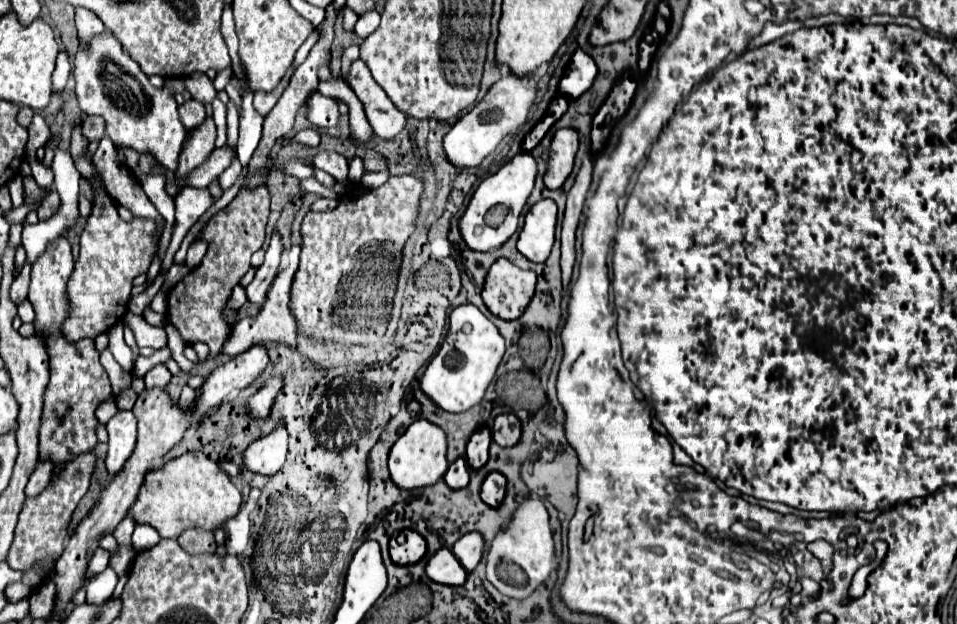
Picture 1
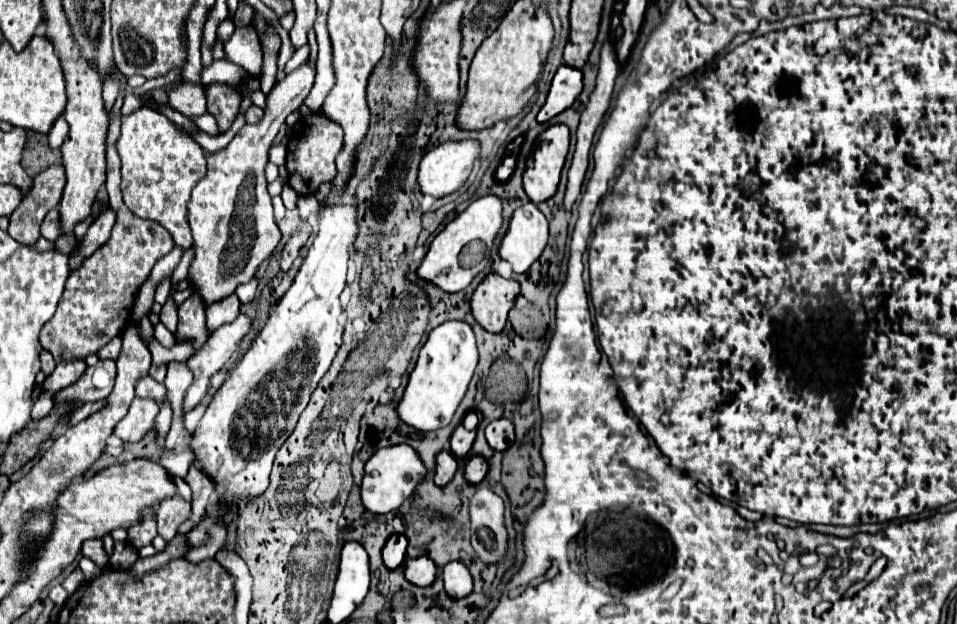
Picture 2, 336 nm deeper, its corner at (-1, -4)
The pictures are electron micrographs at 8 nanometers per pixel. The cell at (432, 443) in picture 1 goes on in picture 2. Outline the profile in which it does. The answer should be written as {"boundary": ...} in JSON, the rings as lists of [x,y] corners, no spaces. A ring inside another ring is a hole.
{"boundary":[[[408,444],[380,448],[364,464],[364,478],[360,486],[362,504],[372,514],[388,514],[396,510],[416,490],[418,482],[424,476],[426,476],[426,466],[422,464],[418,454]]]}

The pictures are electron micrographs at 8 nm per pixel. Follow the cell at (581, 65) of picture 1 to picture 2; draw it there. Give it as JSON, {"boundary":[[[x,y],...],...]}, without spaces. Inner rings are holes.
{"boundary":[[[560,66],[552,78],[546,104],[538,112],[538,122],[548,122],[566,108],[570,108],[580,90],[582,90],[582,72],[576,68]]]}

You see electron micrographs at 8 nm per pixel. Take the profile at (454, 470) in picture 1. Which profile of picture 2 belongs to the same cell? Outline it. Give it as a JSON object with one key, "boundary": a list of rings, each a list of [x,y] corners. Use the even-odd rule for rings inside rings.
{"boundary":[[[442,450],[442,452],[436,456],[436,472],[434,472],[434,482],[436,482],[436,486],[446,486],[448,480],[454,476],[456,468],[458,468],[458,464],[456,464],[454,454]]]}

